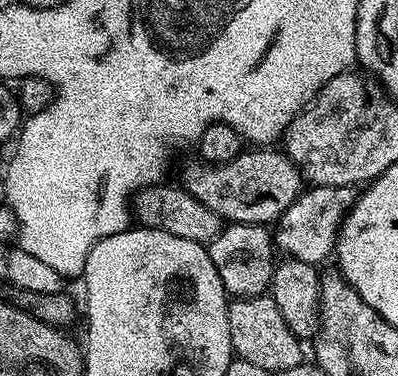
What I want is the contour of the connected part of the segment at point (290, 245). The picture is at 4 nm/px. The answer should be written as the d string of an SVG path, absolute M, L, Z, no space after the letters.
M309 186L275 224L275 244L290 260L321 266L334 255L341 224L357 201L358 193L347 186Z

